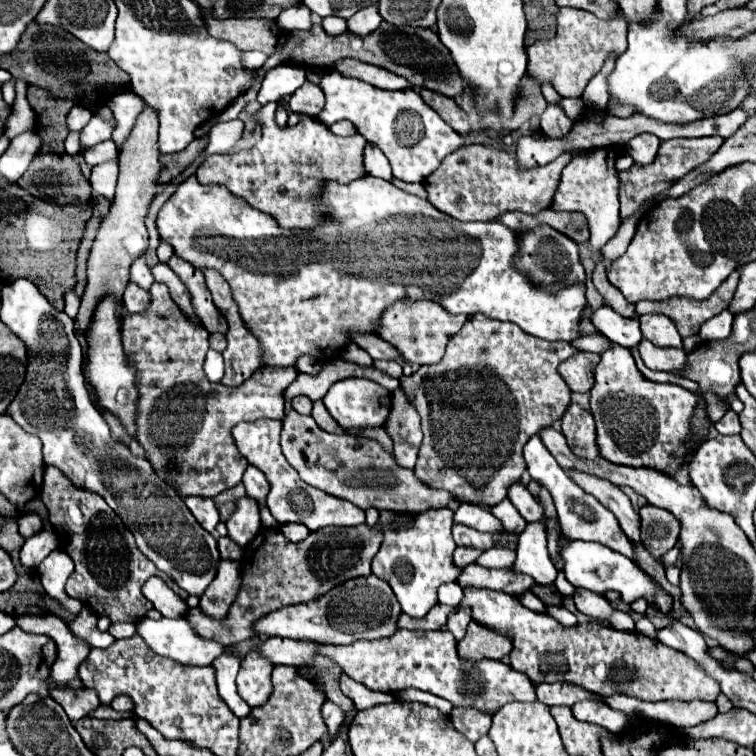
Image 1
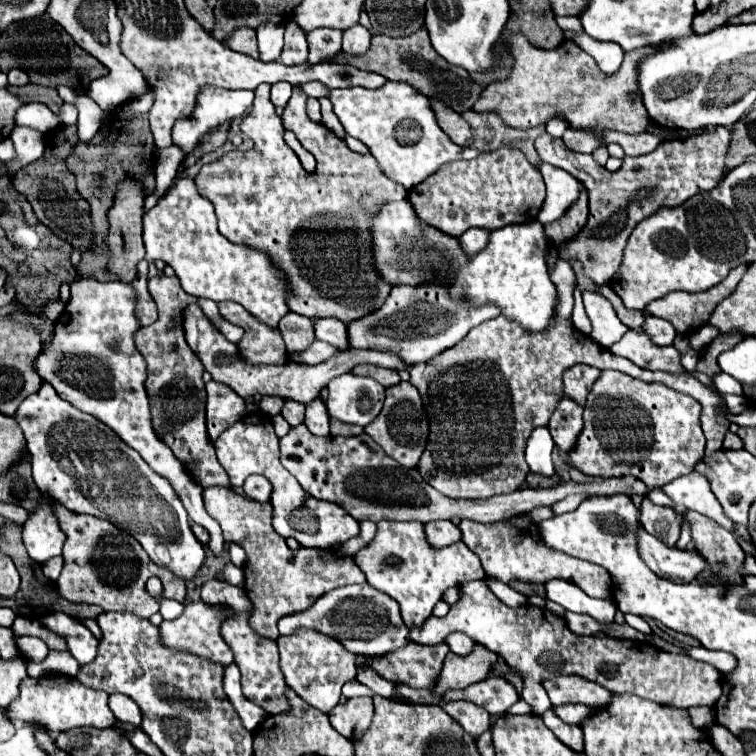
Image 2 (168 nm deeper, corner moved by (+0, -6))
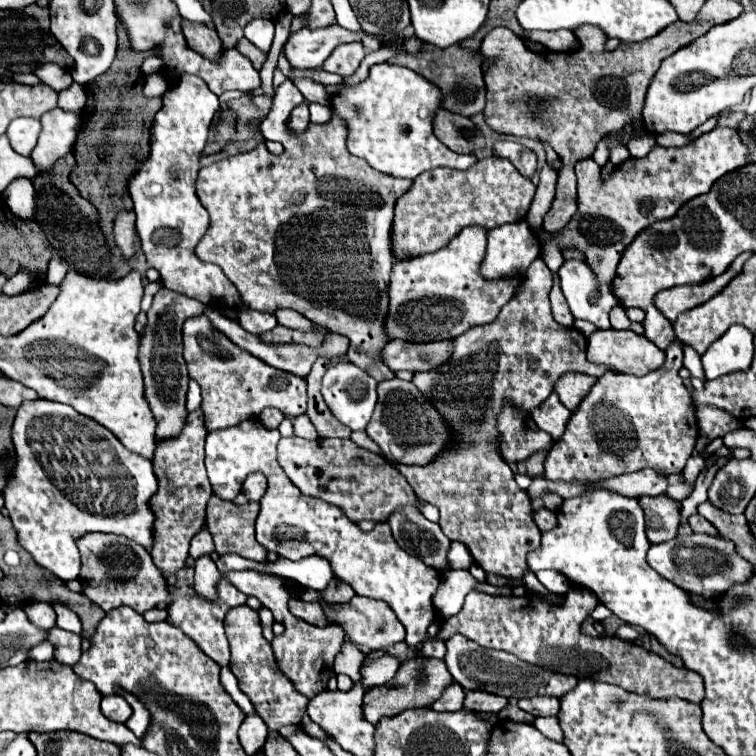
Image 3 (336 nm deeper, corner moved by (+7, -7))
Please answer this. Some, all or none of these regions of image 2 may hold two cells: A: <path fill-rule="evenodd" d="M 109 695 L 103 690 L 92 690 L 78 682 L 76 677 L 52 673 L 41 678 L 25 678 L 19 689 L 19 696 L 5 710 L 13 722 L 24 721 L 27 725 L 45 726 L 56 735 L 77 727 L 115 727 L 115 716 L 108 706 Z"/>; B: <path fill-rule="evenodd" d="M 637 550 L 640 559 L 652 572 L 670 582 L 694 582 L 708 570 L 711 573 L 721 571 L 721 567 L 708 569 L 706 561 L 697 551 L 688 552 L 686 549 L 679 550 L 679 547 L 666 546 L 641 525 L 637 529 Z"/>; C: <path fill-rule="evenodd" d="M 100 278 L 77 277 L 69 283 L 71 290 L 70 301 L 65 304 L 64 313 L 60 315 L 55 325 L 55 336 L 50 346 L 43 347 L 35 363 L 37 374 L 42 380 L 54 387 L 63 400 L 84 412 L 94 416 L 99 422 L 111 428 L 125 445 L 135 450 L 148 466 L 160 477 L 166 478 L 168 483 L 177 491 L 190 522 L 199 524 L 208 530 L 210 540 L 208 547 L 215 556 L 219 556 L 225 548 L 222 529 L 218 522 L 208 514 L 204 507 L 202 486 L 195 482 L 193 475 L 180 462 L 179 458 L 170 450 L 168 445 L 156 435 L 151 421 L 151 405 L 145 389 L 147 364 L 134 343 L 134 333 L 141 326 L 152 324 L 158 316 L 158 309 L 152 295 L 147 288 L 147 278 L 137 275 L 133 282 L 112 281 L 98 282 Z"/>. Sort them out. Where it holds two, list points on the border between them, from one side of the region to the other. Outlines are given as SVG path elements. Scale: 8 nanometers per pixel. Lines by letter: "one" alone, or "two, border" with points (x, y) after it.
A: one
B: one
C: two, border (131, 283), (135, 292), (135, 316), (141, 325)

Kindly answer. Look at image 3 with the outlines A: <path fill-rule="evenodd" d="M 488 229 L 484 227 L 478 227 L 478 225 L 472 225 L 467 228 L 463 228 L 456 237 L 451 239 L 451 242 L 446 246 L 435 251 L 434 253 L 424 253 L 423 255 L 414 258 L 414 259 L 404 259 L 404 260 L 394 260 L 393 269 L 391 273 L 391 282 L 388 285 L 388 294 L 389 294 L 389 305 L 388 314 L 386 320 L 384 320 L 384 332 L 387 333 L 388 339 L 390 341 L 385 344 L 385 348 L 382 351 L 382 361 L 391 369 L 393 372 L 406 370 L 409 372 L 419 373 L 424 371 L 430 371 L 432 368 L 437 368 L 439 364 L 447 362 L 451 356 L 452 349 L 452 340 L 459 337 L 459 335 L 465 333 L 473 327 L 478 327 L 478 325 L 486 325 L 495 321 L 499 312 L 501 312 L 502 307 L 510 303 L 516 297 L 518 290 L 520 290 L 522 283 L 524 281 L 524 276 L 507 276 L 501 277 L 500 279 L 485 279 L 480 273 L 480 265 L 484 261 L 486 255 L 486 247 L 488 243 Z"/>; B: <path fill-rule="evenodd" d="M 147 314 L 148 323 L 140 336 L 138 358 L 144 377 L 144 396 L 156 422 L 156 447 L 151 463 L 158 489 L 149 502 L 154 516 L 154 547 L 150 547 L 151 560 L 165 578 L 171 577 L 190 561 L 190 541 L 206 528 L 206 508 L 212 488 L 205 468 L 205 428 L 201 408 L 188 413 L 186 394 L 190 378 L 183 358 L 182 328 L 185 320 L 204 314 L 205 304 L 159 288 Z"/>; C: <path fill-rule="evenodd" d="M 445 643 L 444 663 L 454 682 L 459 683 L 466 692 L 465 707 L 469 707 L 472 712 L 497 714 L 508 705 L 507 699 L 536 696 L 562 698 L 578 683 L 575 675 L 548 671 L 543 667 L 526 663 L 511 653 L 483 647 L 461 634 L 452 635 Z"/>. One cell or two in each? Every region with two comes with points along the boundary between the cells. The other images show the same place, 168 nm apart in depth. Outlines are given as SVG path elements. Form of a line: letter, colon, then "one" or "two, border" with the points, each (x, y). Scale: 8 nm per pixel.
A: two, border (390, 340), (392, 338), (413, 342), (429, 342), (445, 338), (451, 340)
B: two, border (188, 413), (178, 434), (173, 437), (157, 439)
C: two, border (466, 692), (468, 690), (485, 690), (493, 694), (499, 694), (506, 699)

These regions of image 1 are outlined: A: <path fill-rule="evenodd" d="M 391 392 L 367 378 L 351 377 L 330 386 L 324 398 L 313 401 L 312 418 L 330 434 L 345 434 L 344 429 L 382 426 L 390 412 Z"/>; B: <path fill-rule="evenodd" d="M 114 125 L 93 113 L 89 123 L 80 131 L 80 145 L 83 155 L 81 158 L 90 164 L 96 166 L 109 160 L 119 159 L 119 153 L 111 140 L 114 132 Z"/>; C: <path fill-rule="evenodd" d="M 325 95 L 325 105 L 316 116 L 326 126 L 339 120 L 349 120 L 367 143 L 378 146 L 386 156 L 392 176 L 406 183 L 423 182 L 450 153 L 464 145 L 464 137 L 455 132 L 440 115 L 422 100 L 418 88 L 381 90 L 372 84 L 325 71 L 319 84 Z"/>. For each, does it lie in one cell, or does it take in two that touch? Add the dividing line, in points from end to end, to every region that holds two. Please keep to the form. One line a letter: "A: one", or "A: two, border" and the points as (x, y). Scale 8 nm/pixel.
A: two, border (322, 399), (329, 415), (343, 429)
B: two, border (110, 140), (105, 139), (82, 149)
C: one

